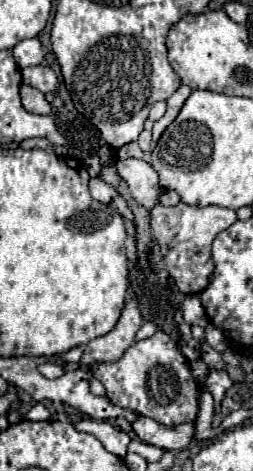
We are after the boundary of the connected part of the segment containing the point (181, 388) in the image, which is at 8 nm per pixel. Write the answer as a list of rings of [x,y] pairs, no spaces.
[[[156,331],[152,337],[134,343],[118,361],[102,363],[94,377],[104,385],[106,397],[114,405],[130,409],[142,417],[152,417],[164,427],[194,423],[198,417],[202,385],[194,381],[192,367],[178,349],[178,343],[164,331]]]

